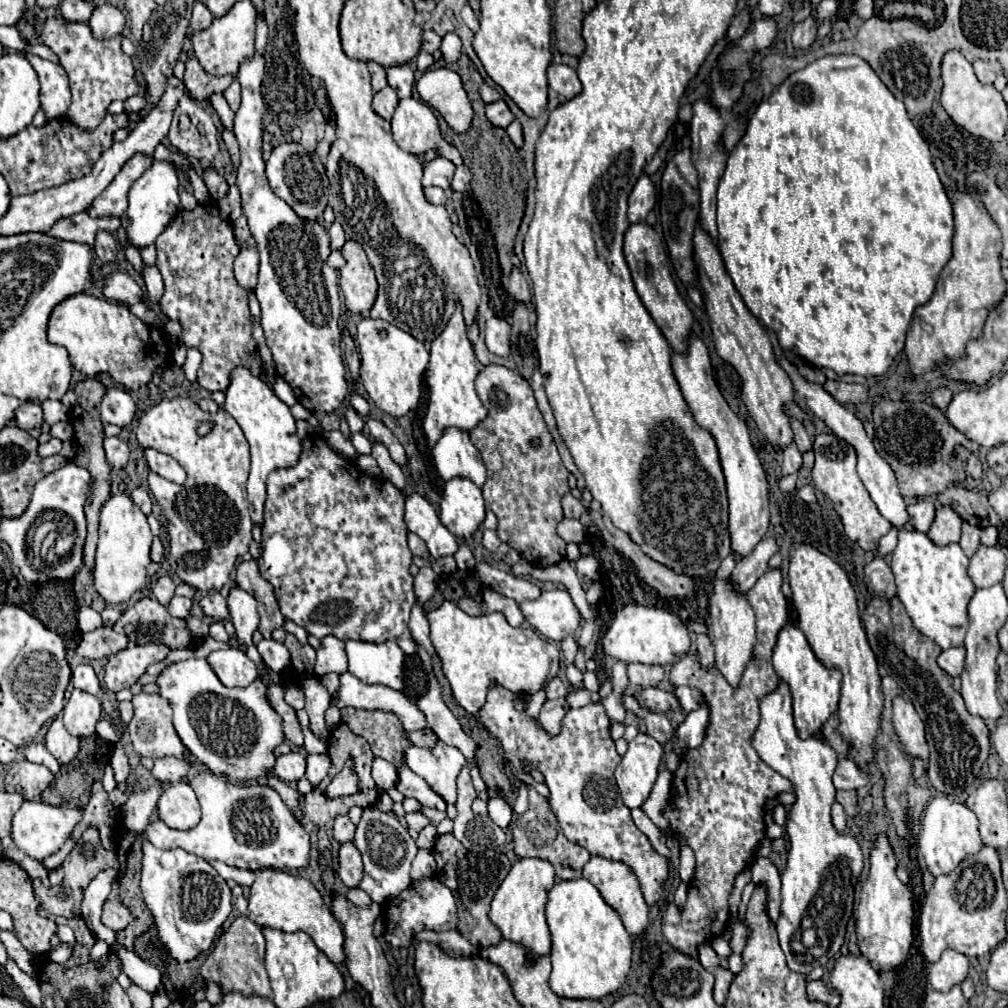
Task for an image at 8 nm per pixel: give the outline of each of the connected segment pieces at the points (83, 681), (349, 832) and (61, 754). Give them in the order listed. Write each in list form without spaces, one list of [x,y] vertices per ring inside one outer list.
[[[89,664],[75,666],[71,682],[75,684],[75,688],[79,688],[83,692],[89,692],[89,694],[97,694],[101,690],[99,680],[97,680],[97,676],[95,676],[95,672],[93,672],[93,668]]]
[[[347,814],[343,816],[337,816],[335,818],[335,826],[333,826],[333,836],[339,844],[345,844],[345,842],[351,842],[353,840],[353,832],[355,832],[355,824],[349,820]]]
[[[57,716],[47,730],[47,744],[45,746],[57,758],[59,764],[69,764],[79,752],[79,738],[71,736],[63,726],[61,716]]]

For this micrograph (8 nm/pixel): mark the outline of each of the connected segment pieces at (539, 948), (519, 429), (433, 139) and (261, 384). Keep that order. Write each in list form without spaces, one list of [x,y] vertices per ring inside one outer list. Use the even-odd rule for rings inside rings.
[[[519,858],[507,878],[497,888],[489,918],[499,926],[503,938],[523,944],[529,950],[529,958],[537,958],[549,954],[551,950],[551,934],[545,922],[545,904],[547,904],[547,888],[555,884],[553,866],[543,858]]]
[[[489,364],[479,372],[475,390],[489,414],[481,428],[471,430],[471,440],[481,450],[487,468],[483,496],[487,510],[499,518],[497,534],[501,542],[515,548],[531,566],[545,568],[557,564],[565,558],[567,546],[557,536],[557,524],[563,520],[561,496],[569,492],[569,470],[561,462],[533,390],[525,378],[499,364]]]
[[[415,98],[401,100],[393,114],[391,128],[395,144],[399,144],[399,148],[403,148],[405,152],[421,156],[429,148],[439,148],[443,158],[451,160],[457,166],[461,164],[459,150],[443,140],[437,118],[423,100]]]
[[[235,368],[235,372],[231,372],[231,384],[225,390],[223,408],[237,420],[251,446],[251,472],[247,482],[249,514],[253,522],[263,524],[265,480],[269,472],[297,464],[301,454],[301,440],[297,438],[295,432],[295,418],[291,416],[289,406],[273,394],[273,390],[265,384],[265,380],[253,376],[247,368]]]

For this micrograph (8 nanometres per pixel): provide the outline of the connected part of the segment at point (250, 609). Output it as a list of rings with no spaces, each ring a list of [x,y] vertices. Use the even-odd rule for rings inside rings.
[[[239,586],[231,588],[229,592],[229,598],[227,598],[227,608],[229,608],[229,614],[231,614],[231,622],[235,626],[235,634],[239,638],[241,644],[247,646],[247,656],[257,664],[257,670],[261,674],[261,678],[267,682],[267,684],[273,684],[271,676],[267,674],[267,666],[265,662],[261,660],[257,648],[253,646],[251,642],[251,634],[257,630],[259,626],[259,612],[257,612],[257,600],[241,590]]]

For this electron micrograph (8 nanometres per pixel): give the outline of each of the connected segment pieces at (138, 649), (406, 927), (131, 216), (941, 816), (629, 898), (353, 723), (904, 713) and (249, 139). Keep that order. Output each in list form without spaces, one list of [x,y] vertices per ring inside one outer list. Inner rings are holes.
[[[145,644],[125,648],[123,652],[109,656],[109,662],[105,666],[107,688],[113,692],[131,688],[147,670],[147,666],[151,666],[153,662],[161,662],[167,654],[169,648],[163,644]]]
[[[437,878],[413,882],[407,890],[403,890],[395,900],[391,900],[387,904],[385,918],[387,918],[385,940],[391,946],[409,946],[411,940],[413,940],[413,934],[419,932],[419,930],[435,930],[435,932],[455,930],[457,922],[459,922],[453,894]]]
[[[155,160],[149,170],[131,186],[129,192],[129,208],[125,212],[125,224],[127,224],[127,240],[137,250],[143,250],[151,244],[155,244],[157,236],[167,228],[167,224],[175,218],[175,214],[181,212],[179,202],[179,178],[177,168],[171,162]]]
[[[947,796],[933,798],[927,804],[923,818],[921,818],[919,850],[921,850],[923,860],[925,860],[925,864],[933,876],[953,872],[967,854],[977,854],[983,848],[977,826],[979,826],[977,816],[965,804],[953,802]]]
[[[591,856],[591,860],[583,868],[583,878],[587,878],[601,892],[605,902],[619,912],[619,916],[621,916],[621,920],[623,920],[623,924],[631,936],[639,936],[649,926],[649,916],[647,916],[649,906],[643,898],[641,884],[639,884],[635,872],[625,862],[609,860],[603,856]]]
[[[343,708],[341,718],[349,724],[351,732],[367,738],[375,756],[393,762],[395,766],[401,764],[403,752],[411,746],[411,740],[407,740],[407,732],[391,712]]]
[[[897,696],[893,700],[893,724],[895,724],[897,736],[903,744],[905,754],[927,762],[929,748],[927,748],[927,740],[925,740],[923,722],[917,716],[913,704],[909,700],[905,700],[903,696]]]
[[[257,54],[241,64],[237,80],[243,88],[243,100],[235,114],[235,136],[241,152],[237,186],[241,190],[243,214],[249,220],[249,230],[257,242],[255,248],[261,260],[255,296],[261,304],[261,326],[265,330],[277,374],[289,382],[295,398],[305,408],[321,414],[337,410],[347,396],[345,366],[341,358],[341,300],[337,270],[327,266],[327,256],[331,252],[327,230],[319,222],[295,216],[293,208],[285,200],[279,200],[267,184],[265,162],[261,158],[265,114],[261,96],[263,70],[265,60]],[[301,304],[307,306],[307,312],[301,310]]]

